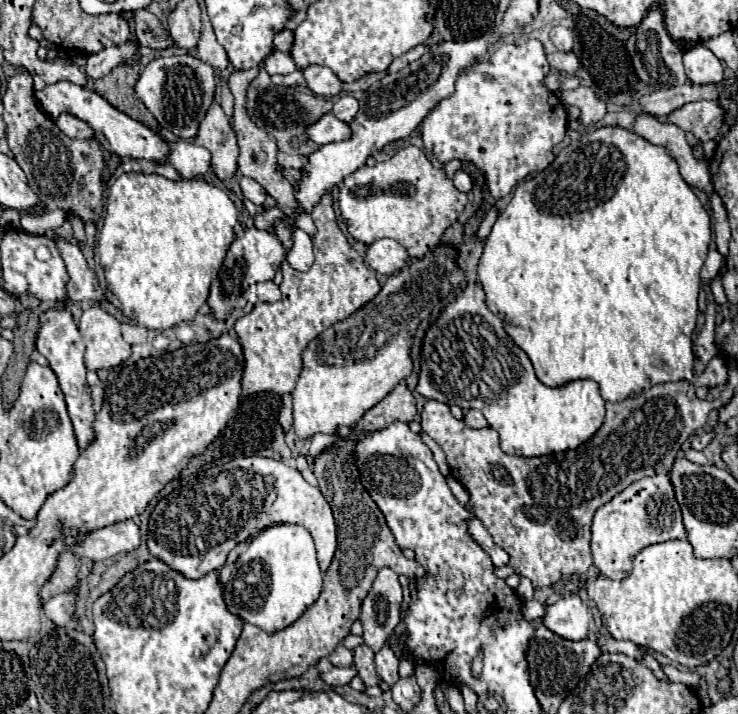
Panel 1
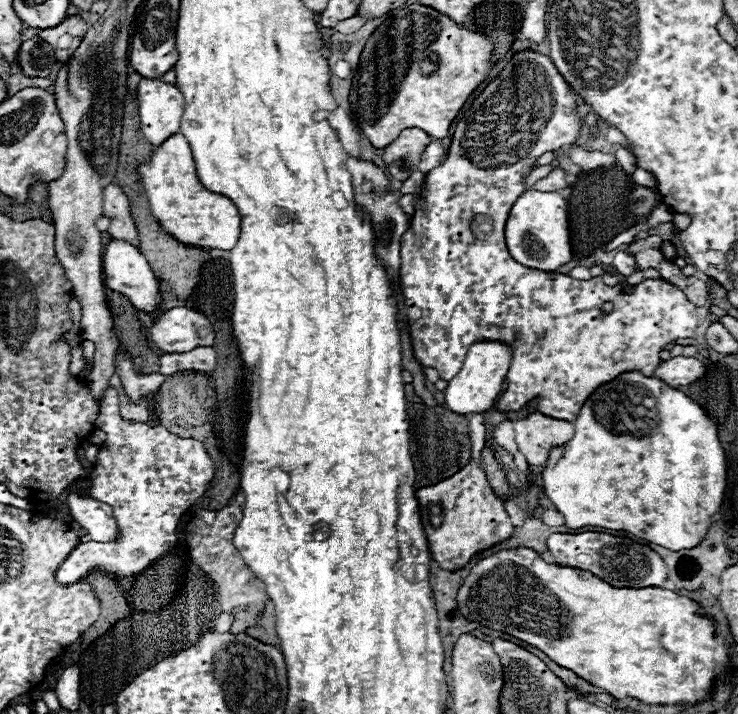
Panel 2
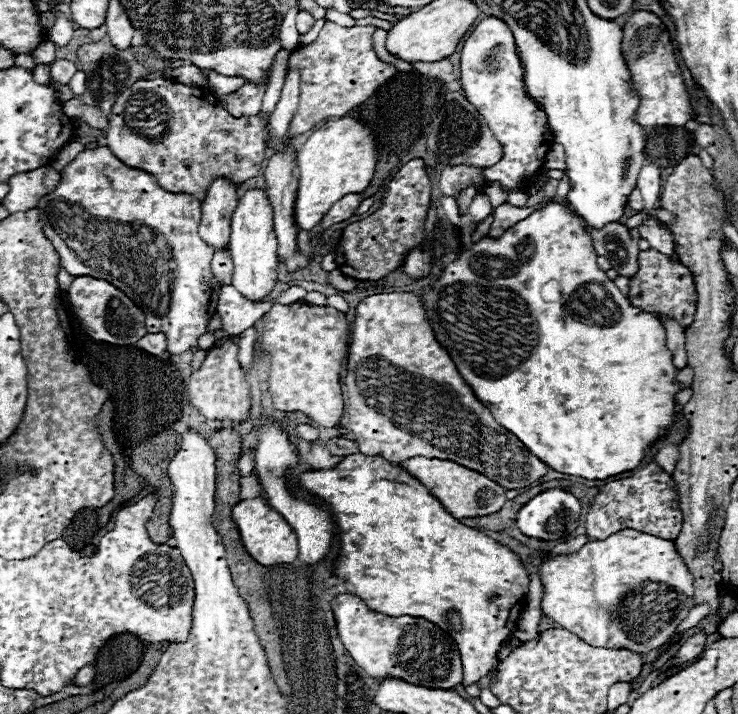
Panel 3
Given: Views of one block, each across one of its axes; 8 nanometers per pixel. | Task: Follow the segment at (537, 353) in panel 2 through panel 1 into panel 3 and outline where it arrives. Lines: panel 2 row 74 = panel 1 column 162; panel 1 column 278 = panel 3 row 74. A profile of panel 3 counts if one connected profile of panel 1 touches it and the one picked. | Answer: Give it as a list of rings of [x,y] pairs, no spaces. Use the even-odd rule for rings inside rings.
[[[494,16],[484,18],[466,38],[460,60],[460,82],[466,98],[484,116],[486,124],[504,146],[502,160],[484,170],[486,180],[500,182],[508,190],[520,190],[522,182],[544,166],[554,136],[548,128],[548,114],[526,94],[524,68],[506,22]]]

